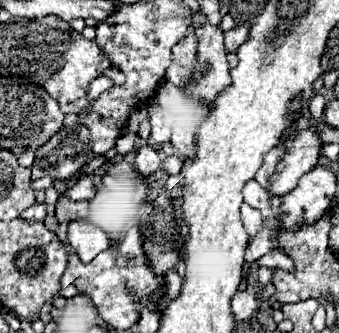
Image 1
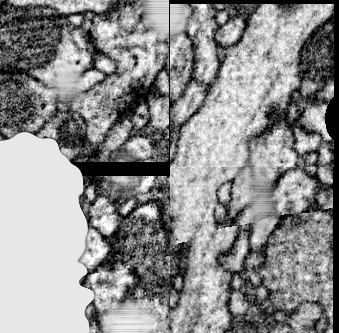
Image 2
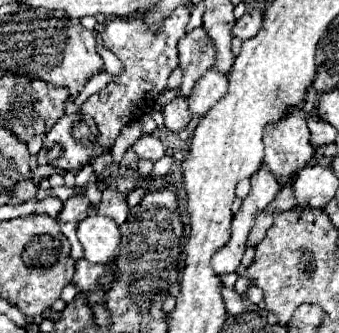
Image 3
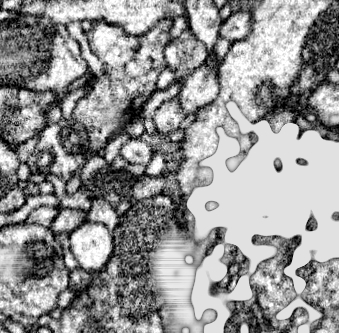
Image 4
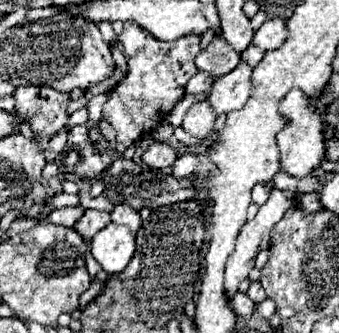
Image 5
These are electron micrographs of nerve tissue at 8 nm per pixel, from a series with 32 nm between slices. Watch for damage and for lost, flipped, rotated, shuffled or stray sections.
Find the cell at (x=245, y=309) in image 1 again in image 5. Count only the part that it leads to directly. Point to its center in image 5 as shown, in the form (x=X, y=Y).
(x=243, y=304)

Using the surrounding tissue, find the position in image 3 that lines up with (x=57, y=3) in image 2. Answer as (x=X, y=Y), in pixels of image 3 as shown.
(x=69, y=6)

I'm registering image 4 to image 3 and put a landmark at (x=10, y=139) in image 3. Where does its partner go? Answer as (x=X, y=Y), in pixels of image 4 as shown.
(x=0, y=149)

